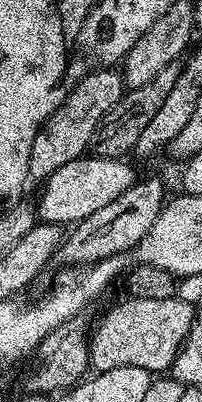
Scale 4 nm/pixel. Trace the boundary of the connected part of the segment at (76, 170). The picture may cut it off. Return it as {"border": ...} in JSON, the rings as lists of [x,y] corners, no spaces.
{"border":[[[82,157],[75,161],[67,161],[67,165],[55,169],[51,177],[44,180],[45,192],[35,202],[35,211],[40,222],[56,223],[58,225],[76,225],[81,223],[91,213],[103,209],[103,205],[111,205],[115,197],[127,193],[139,175],[133,172],[133,167],[124,158],[98,159],[96,157]]]}

